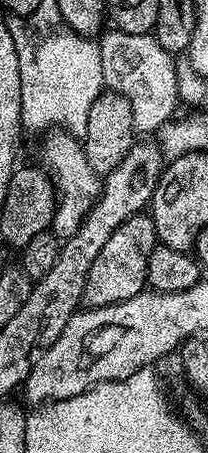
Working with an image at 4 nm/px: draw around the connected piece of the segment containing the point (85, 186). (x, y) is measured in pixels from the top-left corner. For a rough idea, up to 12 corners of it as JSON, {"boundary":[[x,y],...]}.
{"boundary":[[64,129],[41,141],[56,184],[51,232],[70,237],[95,200],[99,174]]}

